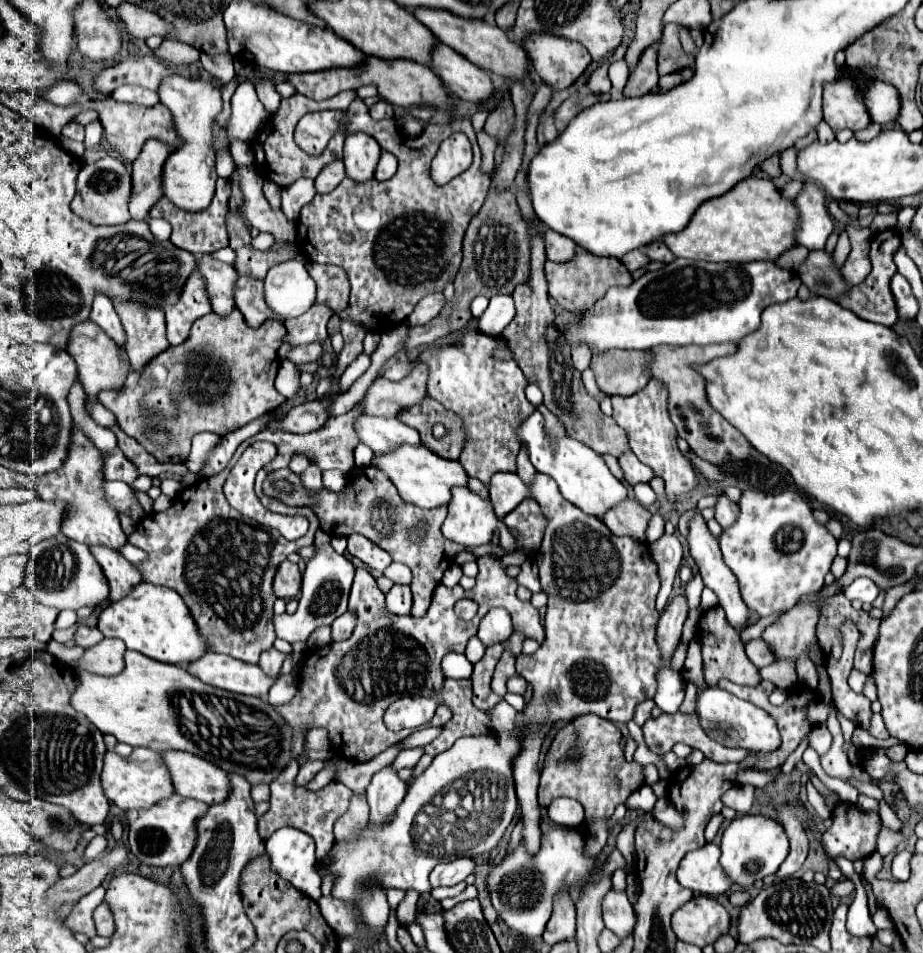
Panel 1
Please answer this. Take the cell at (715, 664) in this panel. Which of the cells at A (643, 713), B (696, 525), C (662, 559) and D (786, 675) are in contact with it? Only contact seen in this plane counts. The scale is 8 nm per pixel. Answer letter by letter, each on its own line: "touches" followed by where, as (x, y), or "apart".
A: apart
B: touches (727, 619)
C: apart
D: touches (760, 674)

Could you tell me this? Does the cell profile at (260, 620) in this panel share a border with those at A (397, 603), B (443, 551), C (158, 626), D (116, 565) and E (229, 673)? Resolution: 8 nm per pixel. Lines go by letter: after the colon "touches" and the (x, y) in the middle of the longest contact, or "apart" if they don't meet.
A: apart
B: touches (293, 506)
C: touches (187, 608)
D: touches (139, 571)
E: touches (233, 657)

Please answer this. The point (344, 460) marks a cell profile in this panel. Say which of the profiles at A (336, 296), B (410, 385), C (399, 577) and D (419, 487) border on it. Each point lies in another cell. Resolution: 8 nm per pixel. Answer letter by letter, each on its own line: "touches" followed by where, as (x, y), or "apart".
A: apart
B: touches (362, 408)
C: apart
D: apart

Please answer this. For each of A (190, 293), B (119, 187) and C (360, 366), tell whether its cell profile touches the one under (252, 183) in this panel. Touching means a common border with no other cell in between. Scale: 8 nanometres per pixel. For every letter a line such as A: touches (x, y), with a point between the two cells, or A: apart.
A: apart
B: apart
C: apart

